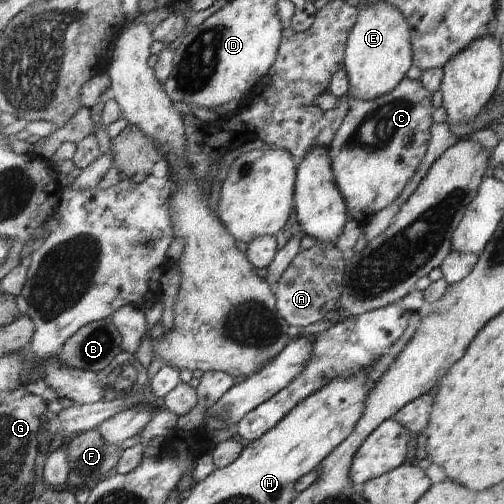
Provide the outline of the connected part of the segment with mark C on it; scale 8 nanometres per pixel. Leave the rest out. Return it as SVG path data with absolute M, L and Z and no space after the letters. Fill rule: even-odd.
M403 77L397 86L387 94L382 94L371 100L359 100L347 92L343 96L348 109L327 146L333 180L342 196L348 216L361 226L367 224L370 218L381 208L389 206L407 184L415 172L426 151L432 112L431 93L425 90L415 79Z

